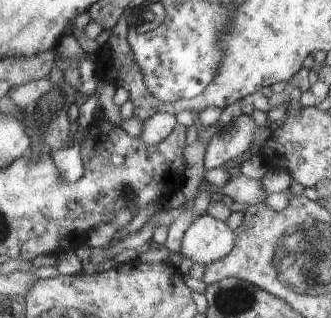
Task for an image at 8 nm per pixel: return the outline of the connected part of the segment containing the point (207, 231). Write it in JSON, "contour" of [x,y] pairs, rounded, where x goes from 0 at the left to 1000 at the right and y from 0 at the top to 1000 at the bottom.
{"contour":[[[622,673],[568,717],[544,786],[559,811],[625,840],[677,818],[701,792],[707,755],[713,736],[683,698]]]}

